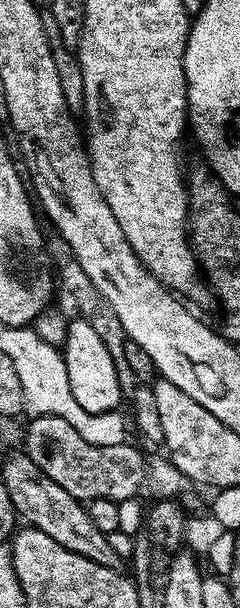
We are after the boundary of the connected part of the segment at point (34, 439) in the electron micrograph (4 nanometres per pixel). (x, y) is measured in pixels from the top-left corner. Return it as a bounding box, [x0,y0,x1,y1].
[24,415,144,502]

